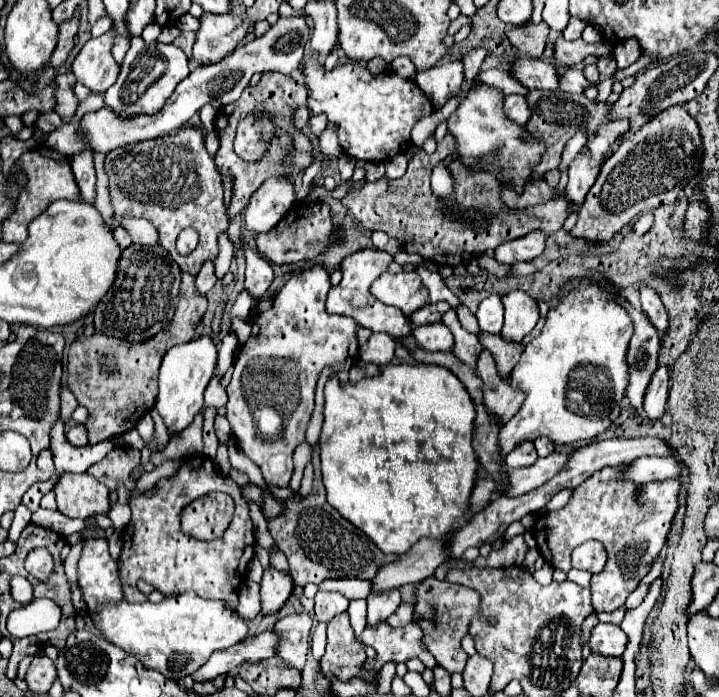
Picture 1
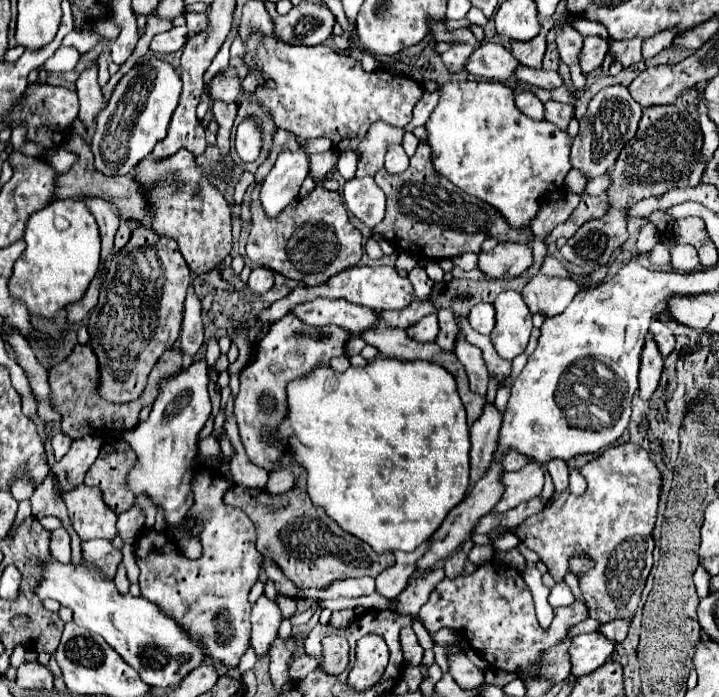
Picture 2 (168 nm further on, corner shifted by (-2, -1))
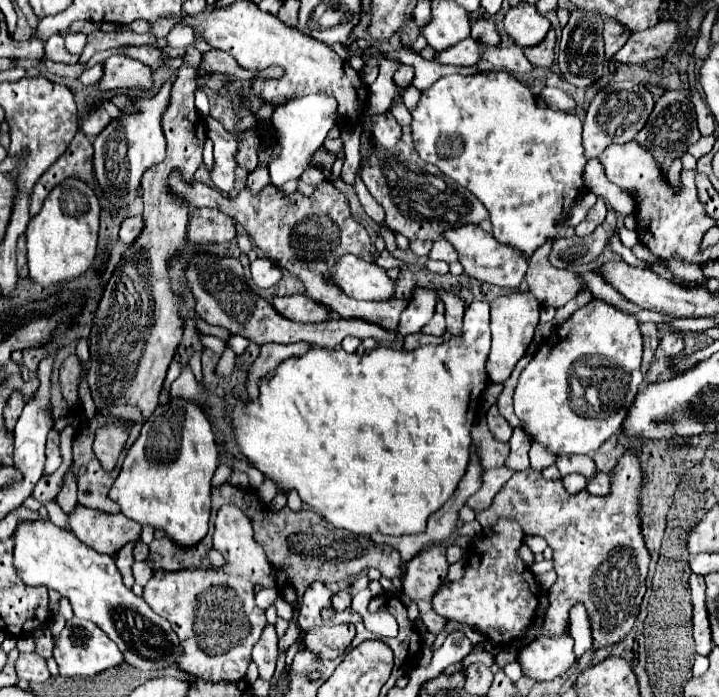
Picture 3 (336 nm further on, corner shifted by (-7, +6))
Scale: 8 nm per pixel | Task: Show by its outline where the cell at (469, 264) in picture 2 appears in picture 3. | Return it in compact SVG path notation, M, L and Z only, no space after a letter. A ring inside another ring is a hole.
M438 239L438 241L434 241L434 247L428 253L428 259L440 259L440 261L446 261L446 263L454 263L456 255L450 249L450 245L446 245L444 239Z

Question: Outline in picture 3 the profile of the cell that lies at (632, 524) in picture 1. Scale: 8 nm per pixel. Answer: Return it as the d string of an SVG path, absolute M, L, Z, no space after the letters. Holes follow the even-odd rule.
M632 449L624 453L620 463L616 465L614 473L610 475L612 483L612 493L610 497L596 497L590 495L588 491L582 491L578 495L570 495L564 491L562 481L548 481L544 479L538 471L534 469L524 469L514 473L514 477L506 483L502 493L494 497L492 505L484 511L476 513L476 519L482 527L490 527L498 517L514 517L518 525L524 529L528 535L540 535L548 541L548 545L554 549L554 571L558 573L556 583L548 591L548 611L544 615L544 625L542 633L546 637L558 637L564 635L566 623L568 623L568 613L576 603L582 603L588 613L590 621L590 631L592 631L592 649L604 649L610 645L620 643L630 629L634 627L634 621L640 611L642 597L646 593L646 573L648 573L648 563L650 555L642 539L640 531L640 517L638 517L638 501L640 501L640 491L642 491L642 469L638 463L638 457Z

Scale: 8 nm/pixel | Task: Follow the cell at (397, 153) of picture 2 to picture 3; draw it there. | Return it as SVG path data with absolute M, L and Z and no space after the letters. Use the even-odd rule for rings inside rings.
M390 111L374 115L370 121L370 127L374 127L376 143L382 145L384 149L394 147L398 143L398 137L402 135L402 127L398 125L398 121L394 119L394 115Z

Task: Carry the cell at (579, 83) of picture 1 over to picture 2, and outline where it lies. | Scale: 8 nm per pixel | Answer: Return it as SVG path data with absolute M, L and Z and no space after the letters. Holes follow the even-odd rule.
M521 66L517 70L517 80L523 80L527 84L533 84L537 88L545 88L545 90L555 90L559 86L563 86L563 78L559 72L547 72L543 68L539 70L533 70L533 68L527 68L527 66Z

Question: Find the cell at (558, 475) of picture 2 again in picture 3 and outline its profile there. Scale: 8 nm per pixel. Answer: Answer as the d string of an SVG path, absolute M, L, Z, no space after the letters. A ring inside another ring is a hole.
M578 473L566 475L562 481L564 481L564 487L566 487L566 491L570 495L576 495L576 493L580 493L580 491L586 489L586 479L582 475L578 475Z

